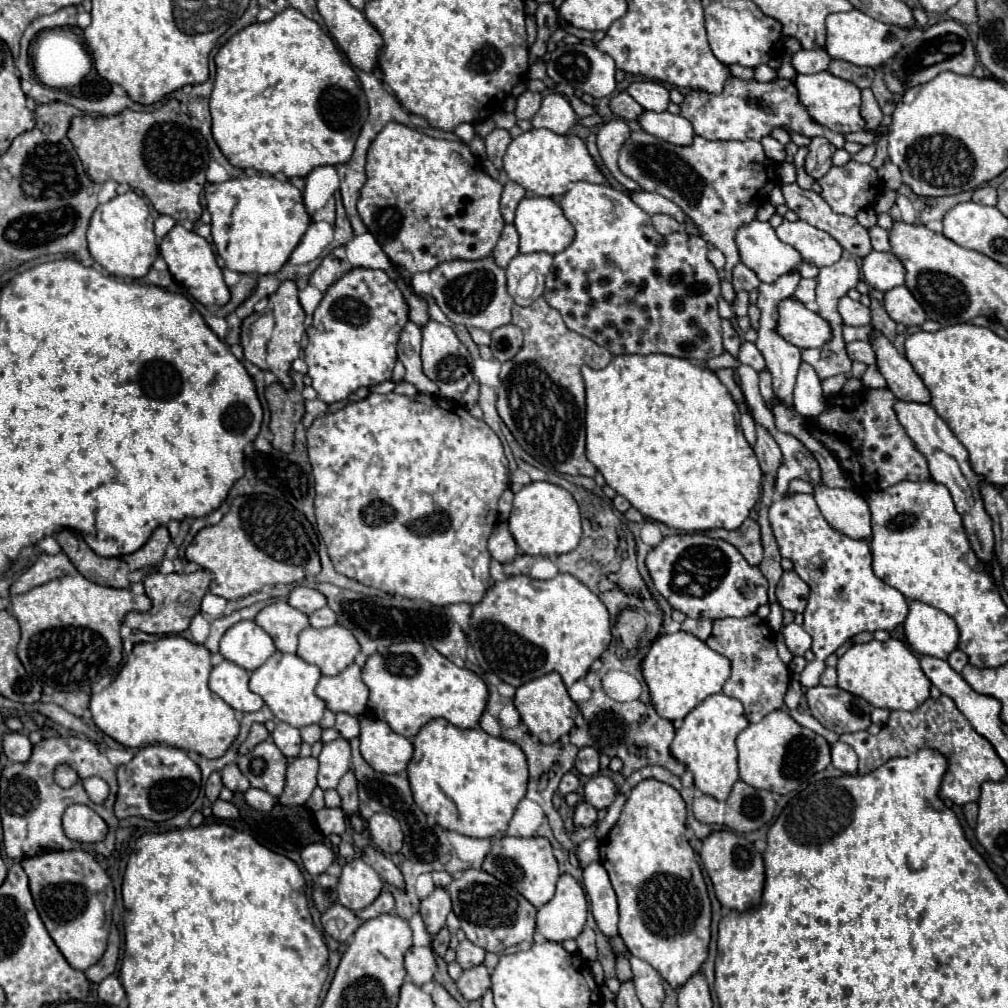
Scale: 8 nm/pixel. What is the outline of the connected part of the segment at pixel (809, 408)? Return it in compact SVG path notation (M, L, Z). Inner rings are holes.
M801 362L799 366L799 374L793 388L793 406L807 420L815 418L825 408L821 378L817 376L815 368L807 362Z

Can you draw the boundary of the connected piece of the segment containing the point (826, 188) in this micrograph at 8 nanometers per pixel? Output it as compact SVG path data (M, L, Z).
M849 160L843 166L831 166L829 172L817 182L823 188L821 198L835 214L845 216L857 216L859 210L873 206L881 190L877 170L855 160Z

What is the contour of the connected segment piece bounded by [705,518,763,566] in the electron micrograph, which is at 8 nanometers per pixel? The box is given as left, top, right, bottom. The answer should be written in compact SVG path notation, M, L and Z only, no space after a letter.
M747 518L737 530L719 528L719 530L707 530L705 534L711 538L723 538L723 540L731 542L751 566L759 566L759 562L763 558L763 546L761 546L761 538L759 538L759 526L751 518Z

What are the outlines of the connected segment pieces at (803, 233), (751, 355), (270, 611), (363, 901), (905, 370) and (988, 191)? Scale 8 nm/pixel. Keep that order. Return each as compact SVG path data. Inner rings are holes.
M783 218L781 226L777 228L777 236L781 242L799 250L805 262L813 262L819 268L835 264L843 254L843 246L831 234L803 220L790 222Z
M743 342L743 344L741 344L739 362L753 366L757 372L761 372L761 370L765 368L765 358L763 358L763 354L759 352L759 348L757 348L755 342Z
M273 602L257 614L255 622L273 638L277 650L295 652L297 636L309 626L309 616L287 602Z
M361 858L343 866L343 874L339 878L339 904L345 908L359 912L367 908L381 892L383 882L379 874L365 864Z
M881 334L873 338L873 346L877 352L877 366L887 380L887 388L897 396L897 400L929 404L931 392L907 362L907 358L901 356L895 346L889 344L889 340Z
M983 186L973 190L973 200L977 204L985 204L985 206L995 206L997 204L997 190L991 186Z

